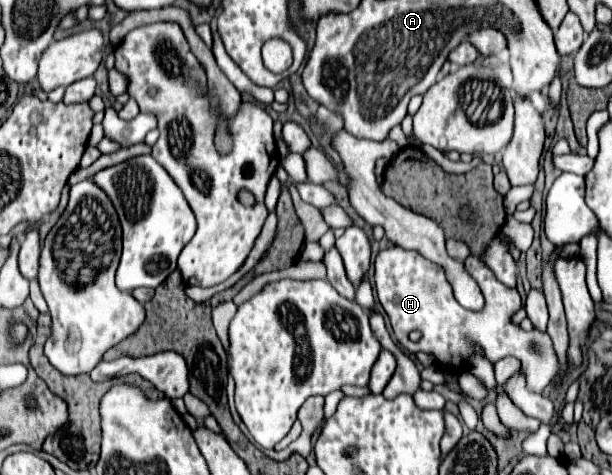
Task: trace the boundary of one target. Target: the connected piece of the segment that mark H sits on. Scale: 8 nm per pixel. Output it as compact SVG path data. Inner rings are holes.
M390 246L376 256L374 262L374 284L378 292L378 300L384 312L390 316L392 330L398 342L408 352L430 352L436 356L442 370L460 374L466 370L468 354L472 352L474 344L484 348L484 354L490 362L502 360L506 356L514 356L522 362L522 372L528 378L528 388L534 392L542 392L552 376L558 372L558 358L552 350L550 336L546 332L524 332L518 324L510 322L514 314L514 302L522 302L516 288L508 288L494 278L494 274L482 264L478 256L468 256L464 262L470 276L478 282L486 306L482 312L468 312L462 308L456 298L450 298L450 284L446 280L444 270L438 264L428 262L414 250L404 250L398 246ZM484 314L498 314L498 316L484 316ZM420 330L422 340L410 342L408 332Z

